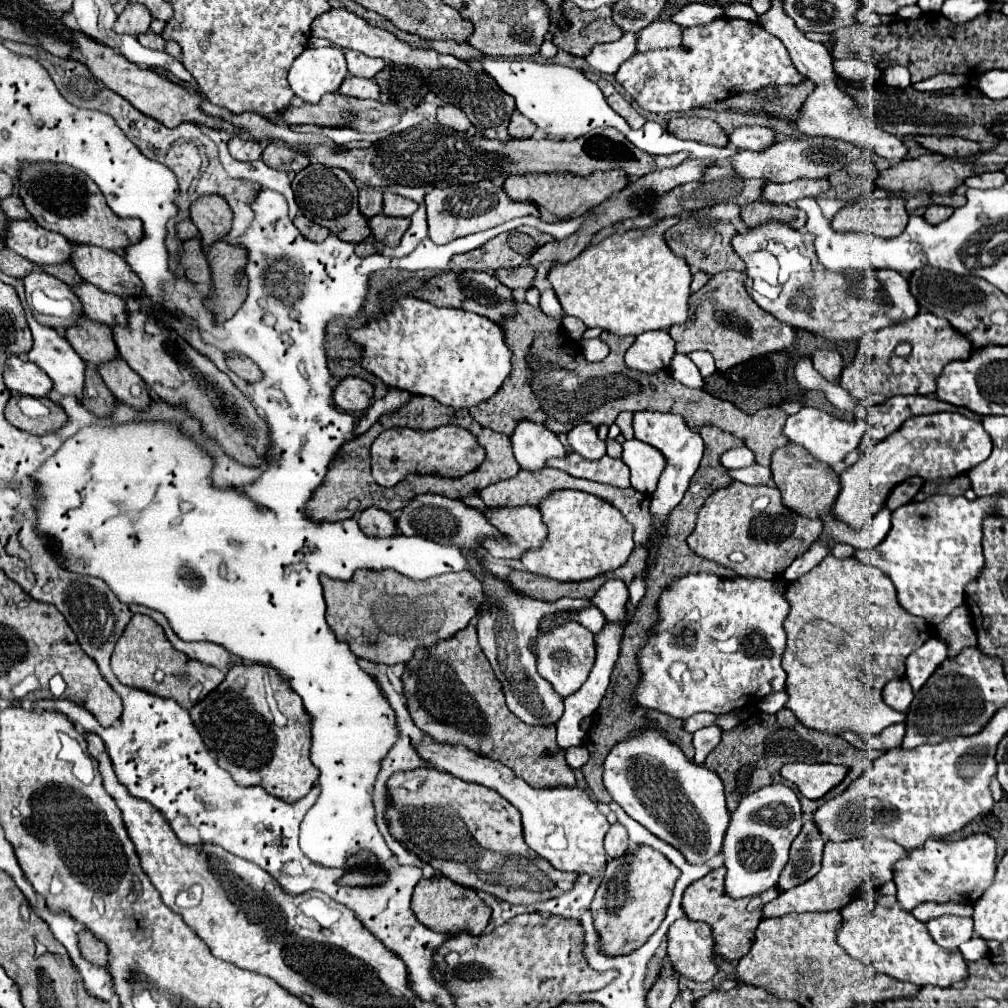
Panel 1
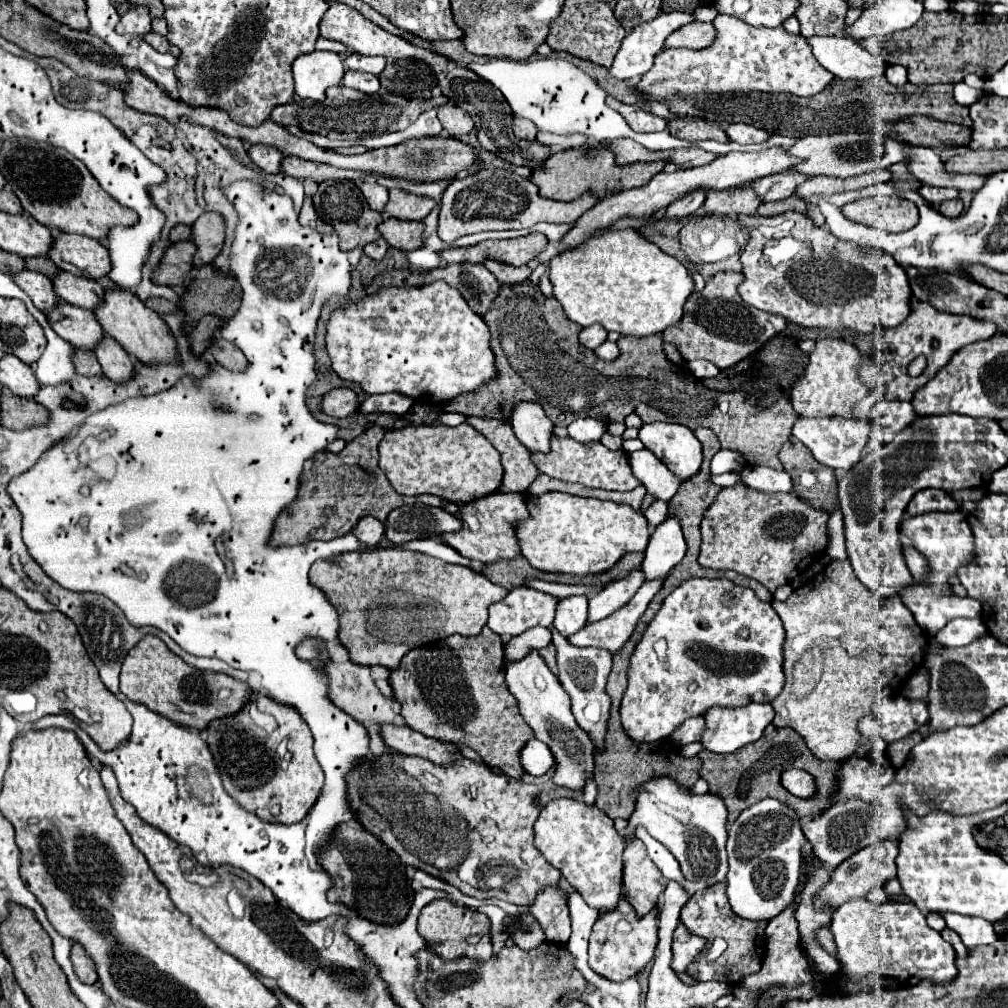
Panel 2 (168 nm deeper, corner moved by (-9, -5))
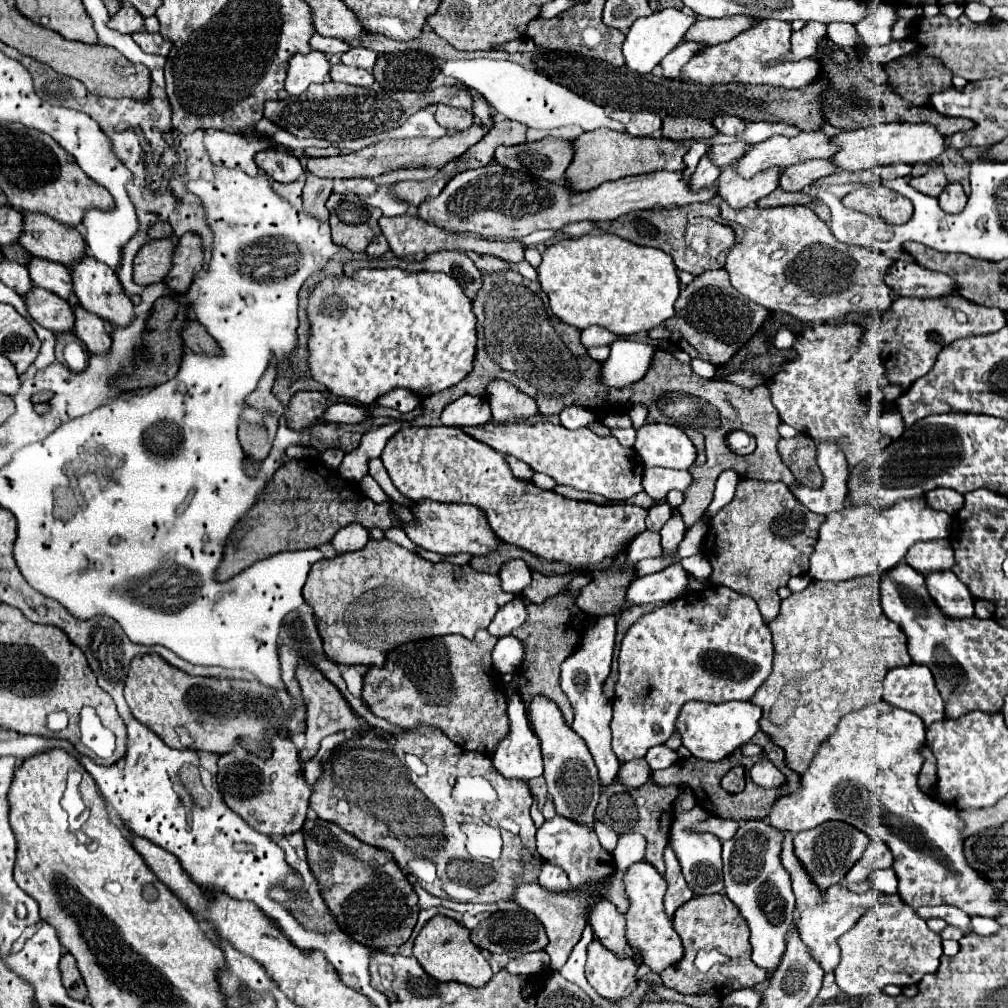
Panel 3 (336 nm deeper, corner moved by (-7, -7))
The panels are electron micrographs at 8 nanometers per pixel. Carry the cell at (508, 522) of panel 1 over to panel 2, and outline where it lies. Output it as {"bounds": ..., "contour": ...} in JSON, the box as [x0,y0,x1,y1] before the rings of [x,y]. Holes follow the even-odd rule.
{"bounds":[440,493,528,563],"contour":[[[520,493],[488,495],[484,499],[462,505],[456,517],[460,519],[462,527],[454,533],[442,533],[440,539],[446,545],[450,545],[452,549],[456,549],[462,557],[476,559],[476,561],[482,561],[482,563],[494,563],[494,561],[500,561],[500,559],[510,559],[510,557],[520,555],[518,539],[516,539],[516,533],[514,533],[514,521],[528,517],[528,509],[526,509],[526,503],[524,503]]]}

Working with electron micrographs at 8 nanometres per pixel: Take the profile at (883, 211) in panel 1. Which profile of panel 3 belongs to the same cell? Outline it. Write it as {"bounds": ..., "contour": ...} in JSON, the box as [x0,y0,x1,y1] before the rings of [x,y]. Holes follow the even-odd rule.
{"bounds":[842,185,914,225],"contour":[[[864,185],[864,189],[848,193],[842,199],[842,203],[844,203],[844,207],[848,207],[852,211],[880,217],[892,225],[906,223],[914,211],[912,203],[906,197],[886,189],[882,185]]]}

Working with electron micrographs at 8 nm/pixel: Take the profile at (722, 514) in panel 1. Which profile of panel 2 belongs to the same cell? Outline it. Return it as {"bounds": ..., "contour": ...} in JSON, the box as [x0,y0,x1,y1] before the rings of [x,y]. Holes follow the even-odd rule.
{"bounds":[698,483,828,593],"contour":[[[742,483],[722,489],[702,519],[702,549],[698,563],[708,569],[732,569],[752,577],[770,593],[786,585],[792,575],[810,569],[814,559],[818,561],[828,545],[828,513],[814,509],[808,501],[792,493],[778,493],[776,505],[768,503],[770,497],[772,495]]]}

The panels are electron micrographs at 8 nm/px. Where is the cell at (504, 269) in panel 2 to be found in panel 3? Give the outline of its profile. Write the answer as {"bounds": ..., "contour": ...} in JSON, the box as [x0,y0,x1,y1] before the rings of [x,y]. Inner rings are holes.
{"bounds":[466,253,510,273],"contour":[[[466,253],[472,261],[474,261],[474,265],[480,269],[480,271],[484,271],[484,273],[496,273],[496,271],[508,271],[510,269],[510,263],[506,263],[506,261],[502,261],[502,259],[498,259],[498,257],[488,257],[488,255],[478,255],[478,253]]]}

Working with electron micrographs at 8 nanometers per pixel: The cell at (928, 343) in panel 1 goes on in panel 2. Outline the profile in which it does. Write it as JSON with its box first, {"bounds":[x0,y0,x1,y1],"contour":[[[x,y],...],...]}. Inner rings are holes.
{"bounds":[872,301,996,401],"contour":[[[912,301],[910,305],[910,315],[906,317],[906,321],[902,321],[900,325],[886,329],[882,333],[882,349],[878,351],[878,359],[880,359],[880,375],[872,381],[872,383],[886,383],[888,391],[886,391],[886,399],[904,399],[910,401],[912,393],[922,387],[924,383],[928,383],[936,371],[946,365],[950,361],[950,357],[964,345],[974,343],[974,341],[984,341],[990,339],[996,333],[996,323],[992,321],[982,321],[970,315],[950,315],[950,313],[942,313],[936,311],[934,307],[930,307],[928,303],[922,301]],[[924,355],[926,357],[926,369],[922,375],[918,377],[910,377],[906,373],[908,363],[918,357]]]}

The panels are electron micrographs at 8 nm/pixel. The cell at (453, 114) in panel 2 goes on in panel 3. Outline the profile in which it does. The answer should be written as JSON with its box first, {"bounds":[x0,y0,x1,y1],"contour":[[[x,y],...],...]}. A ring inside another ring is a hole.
{"bounds":[436,105,472,131],"contour":[[[438,105],[436,121],[448,131],[464,131],[472,125],[472,113],[466,109],[456,109],[448,105]]]}

